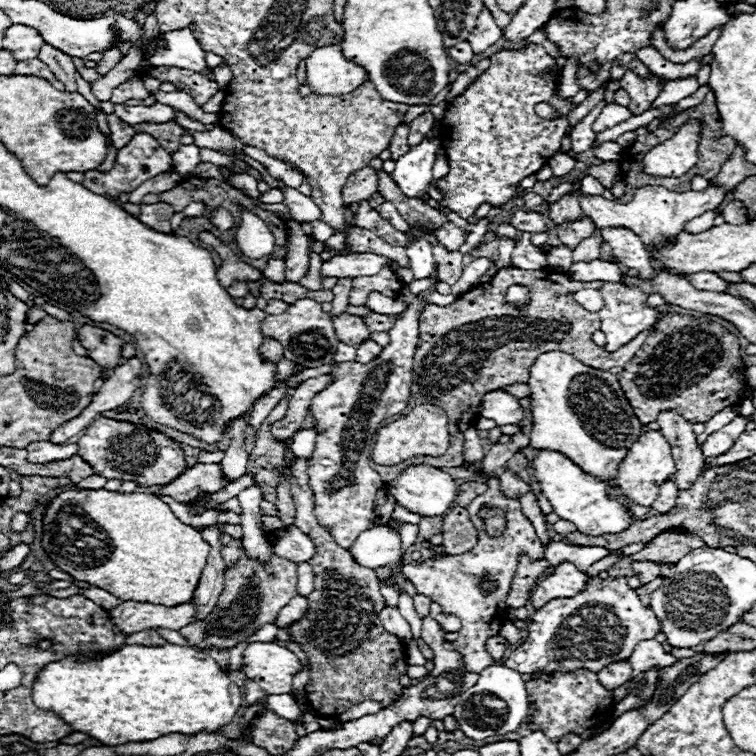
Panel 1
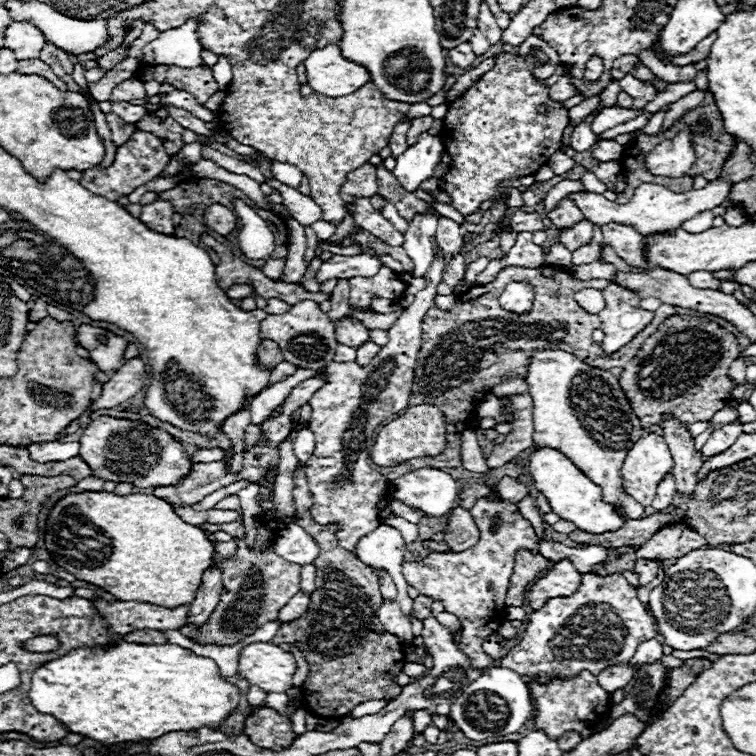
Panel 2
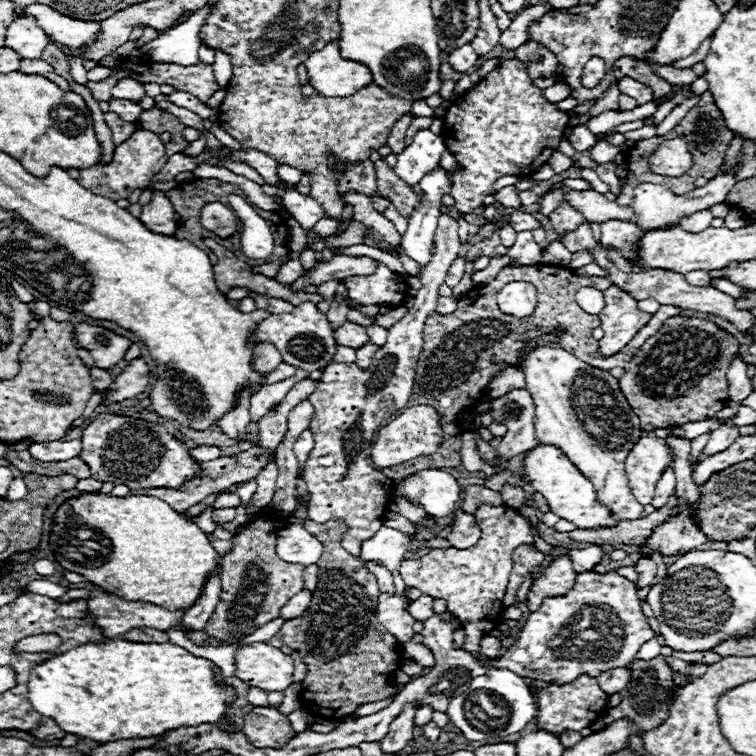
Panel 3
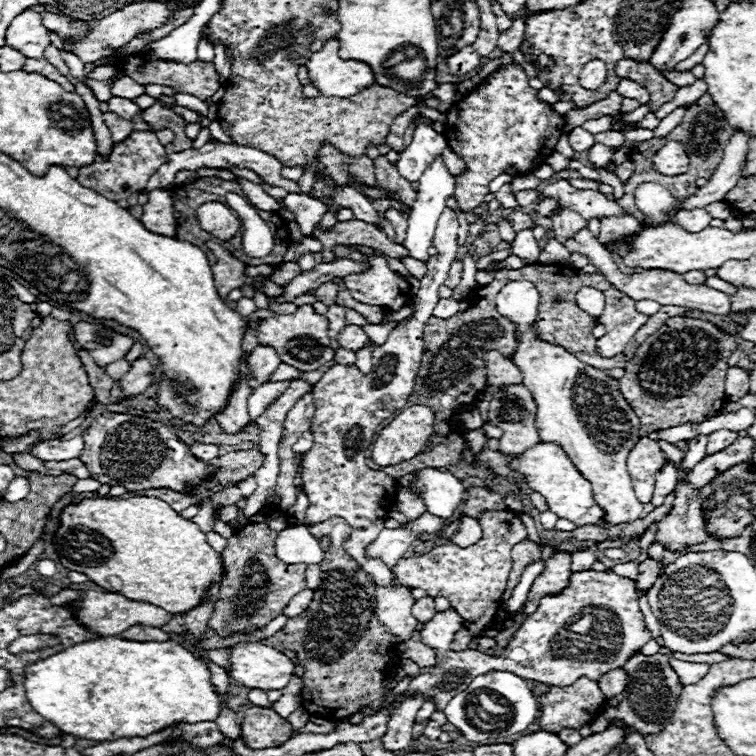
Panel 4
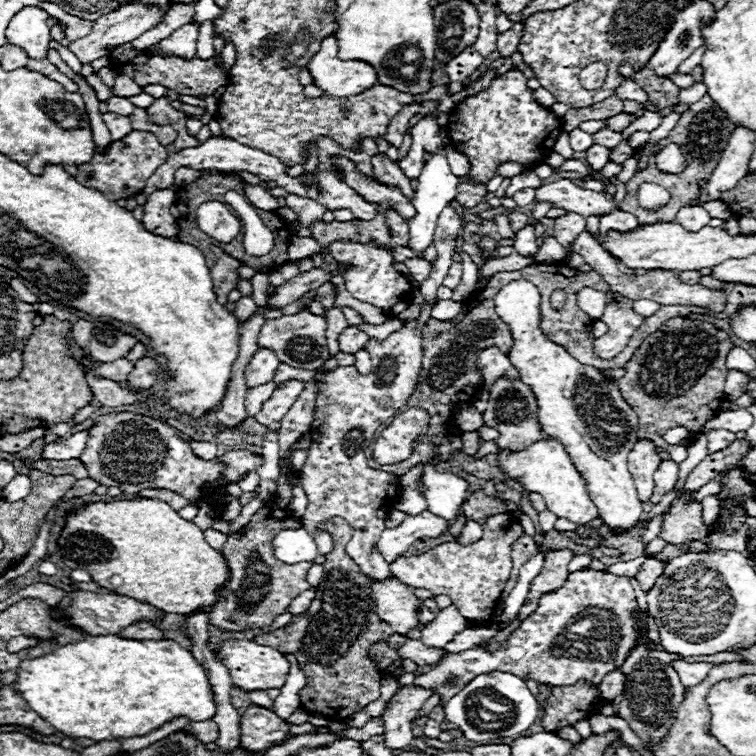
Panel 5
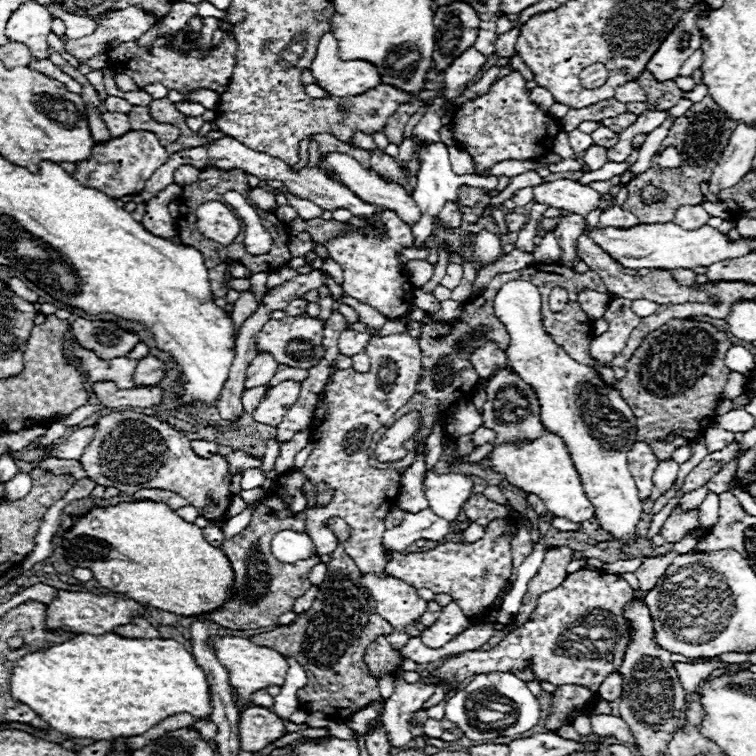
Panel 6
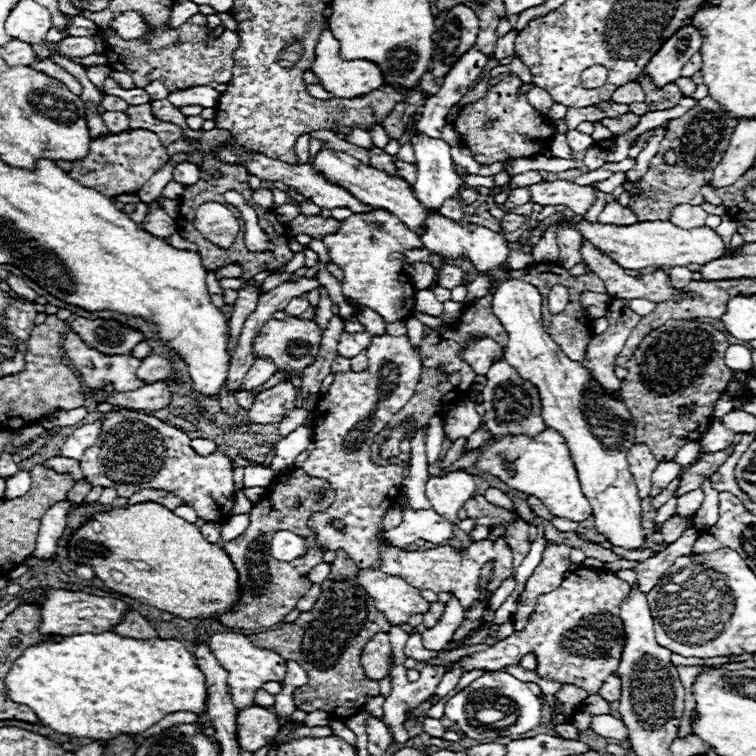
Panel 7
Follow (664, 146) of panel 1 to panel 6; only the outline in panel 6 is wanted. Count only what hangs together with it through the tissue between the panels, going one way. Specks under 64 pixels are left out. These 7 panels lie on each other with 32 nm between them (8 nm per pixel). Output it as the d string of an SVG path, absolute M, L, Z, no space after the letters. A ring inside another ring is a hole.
M670 146L660 154L658 162L660 162L660 166L666 166L666 168L678 168L680 166L680 154L674 146Z

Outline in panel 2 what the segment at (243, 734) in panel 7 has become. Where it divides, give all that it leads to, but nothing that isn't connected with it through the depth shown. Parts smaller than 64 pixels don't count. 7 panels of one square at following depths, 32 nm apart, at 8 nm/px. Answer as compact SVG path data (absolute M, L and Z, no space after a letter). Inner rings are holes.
M254 708L244 722L244 734L249 740L262 748L284 750L296 738L292 722L278 714L274 708Z

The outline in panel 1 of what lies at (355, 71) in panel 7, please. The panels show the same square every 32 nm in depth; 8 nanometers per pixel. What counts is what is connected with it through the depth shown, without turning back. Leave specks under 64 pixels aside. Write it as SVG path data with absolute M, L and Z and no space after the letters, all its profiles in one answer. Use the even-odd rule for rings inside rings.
M338 44L316 48L306 58L306 74L312 92L326 96L350 94L368 80L368 72L346 60Z

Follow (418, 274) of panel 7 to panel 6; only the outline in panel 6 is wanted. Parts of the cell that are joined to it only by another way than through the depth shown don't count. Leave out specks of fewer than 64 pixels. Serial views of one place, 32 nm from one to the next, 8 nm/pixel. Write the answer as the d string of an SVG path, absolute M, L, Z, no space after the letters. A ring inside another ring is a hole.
M412 260L406 264L412 270L412 286L422 288L434 274L434 266L426 260Z

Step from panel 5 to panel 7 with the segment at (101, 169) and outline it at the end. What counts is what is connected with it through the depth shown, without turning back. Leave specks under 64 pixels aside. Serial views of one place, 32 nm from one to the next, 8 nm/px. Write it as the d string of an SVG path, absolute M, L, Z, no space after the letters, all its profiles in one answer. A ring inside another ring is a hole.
M142 128L118 132L116 136L108 134L92 138L88 152L90 154L84 156L82 160L72 162L72 170L68 172L68 176L72 176L74 180L78 180L88 188L96 188L96 192L102 192L104 196L138 192L144 186L144 182L170 160L166 148L160 144L160 138L154 132Z

